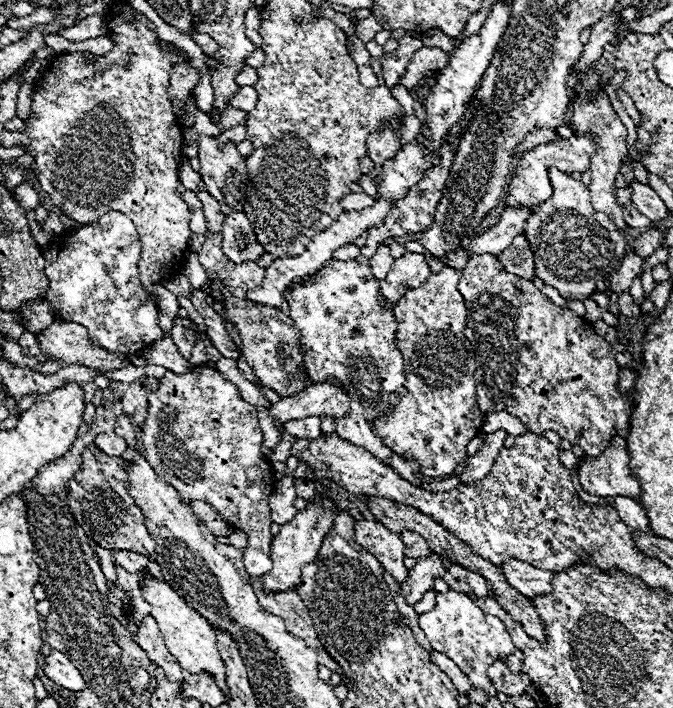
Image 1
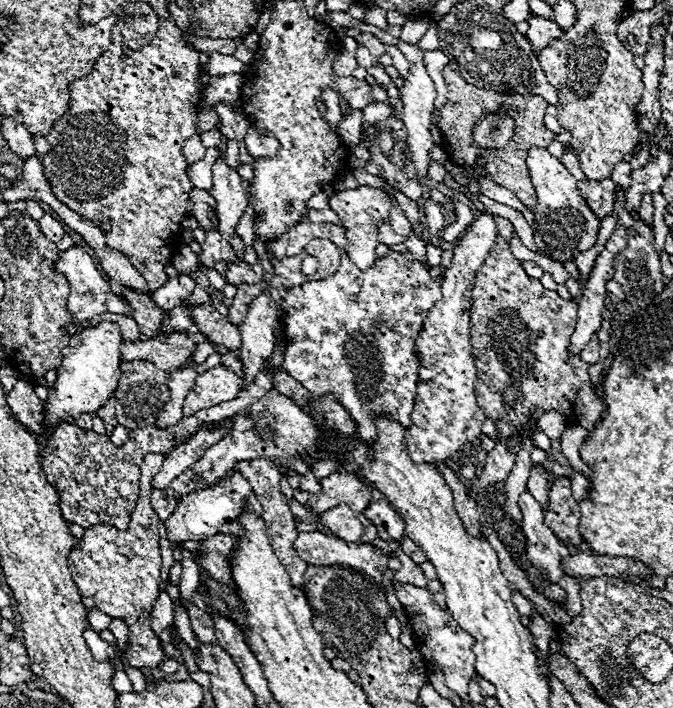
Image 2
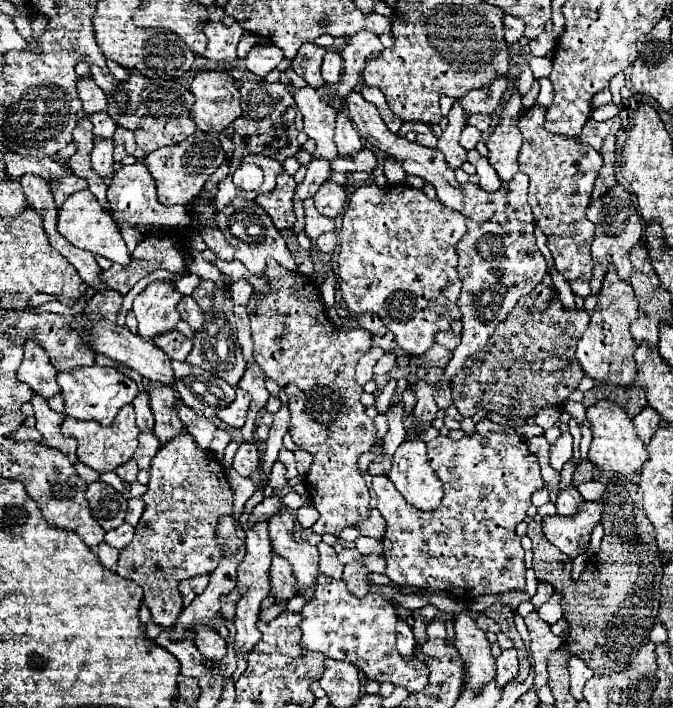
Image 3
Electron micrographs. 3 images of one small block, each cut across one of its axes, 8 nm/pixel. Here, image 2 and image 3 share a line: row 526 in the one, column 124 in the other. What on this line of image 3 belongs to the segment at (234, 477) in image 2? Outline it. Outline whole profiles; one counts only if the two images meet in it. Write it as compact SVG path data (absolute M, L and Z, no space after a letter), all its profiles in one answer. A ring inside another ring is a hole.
M138 160L132 166L122 166L108 188L108 202L112 208L112 218L128 226L146 226L152 224L156 230L174 230L174 228L196 228L196 216L190 206L162 206L156 198L156 182L150 176L150 170L144 160Z

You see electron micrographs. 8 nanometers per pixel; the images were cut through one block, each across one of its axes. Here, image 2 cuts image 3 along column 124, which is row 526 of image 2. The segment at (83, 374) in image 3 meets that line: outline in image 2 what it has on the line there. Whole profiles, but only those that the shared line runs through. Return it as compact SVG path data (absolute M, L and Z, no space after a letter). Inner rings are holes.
M370 486L370 494L372 494L372 500L370 500L370 506L366 506L364 516L372 520L382 540L386 542L396 542L398 538L402 540L404 536L402 518L390 508L390 502L386 500L384 494L380 494L380 490L376 490L376 486Z

